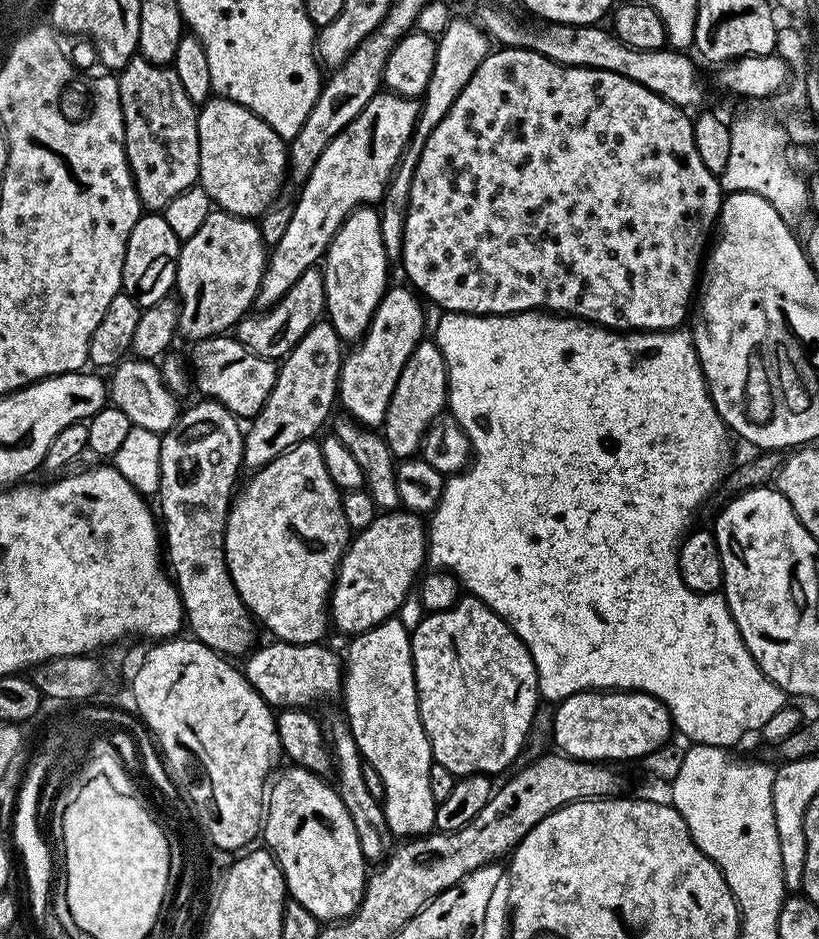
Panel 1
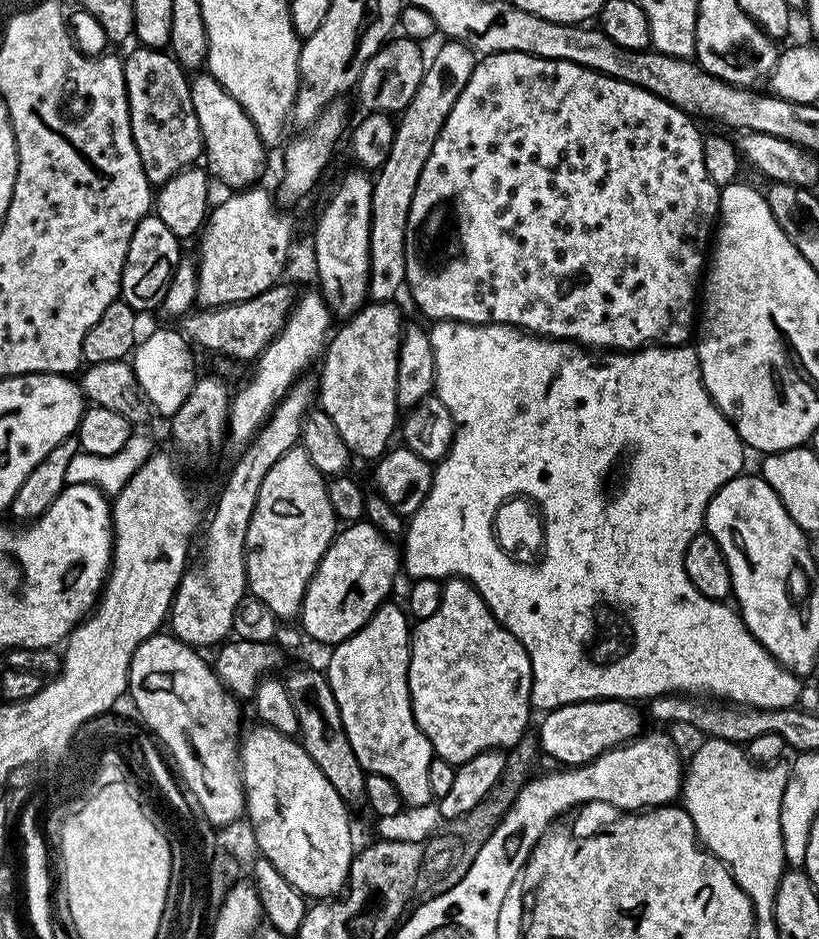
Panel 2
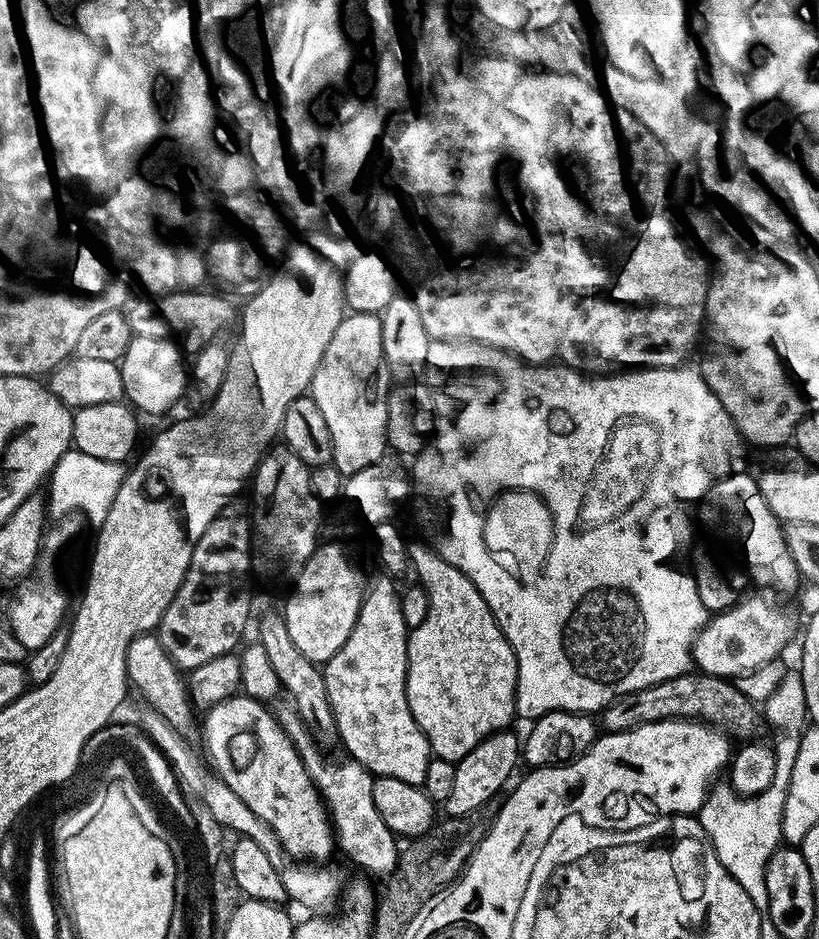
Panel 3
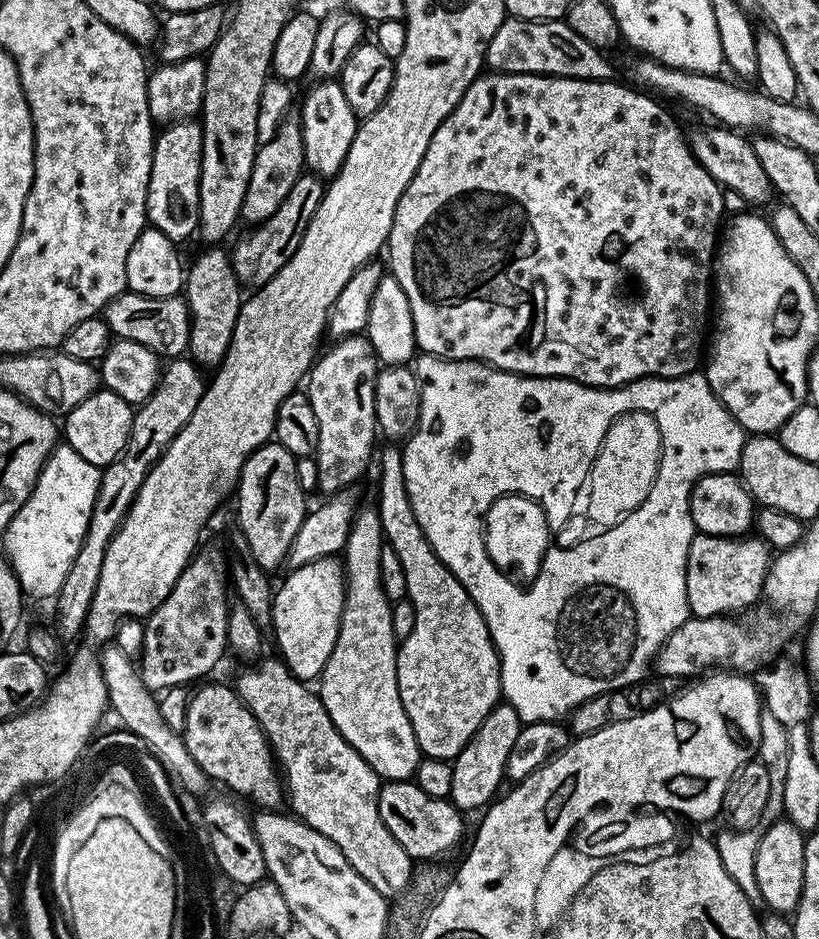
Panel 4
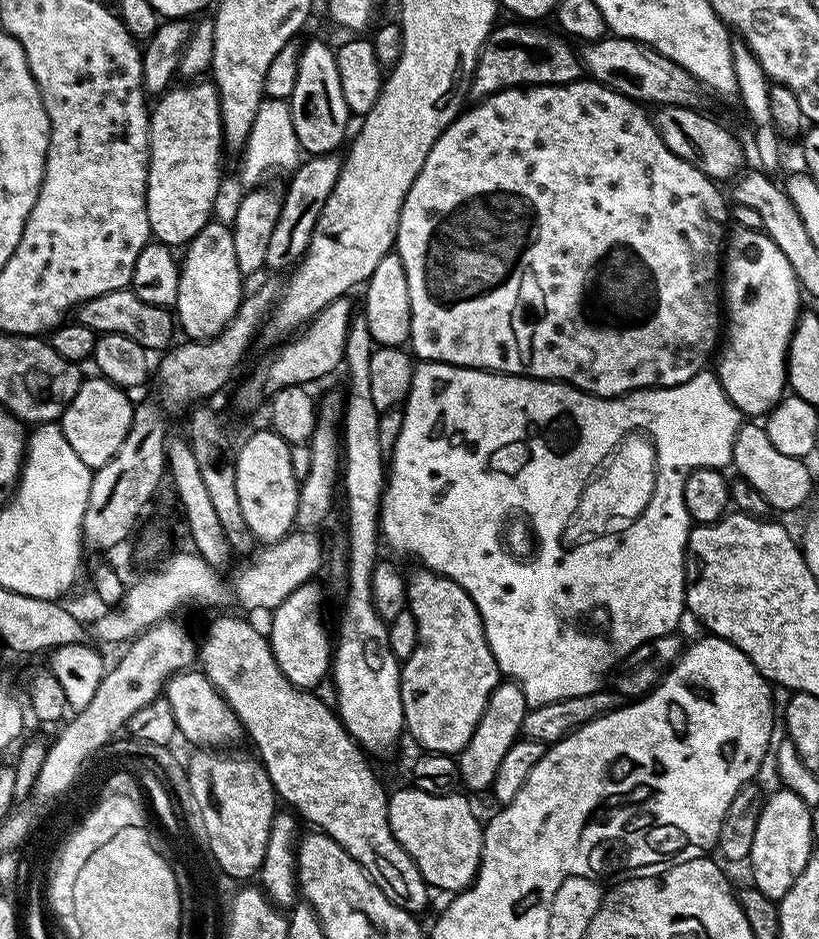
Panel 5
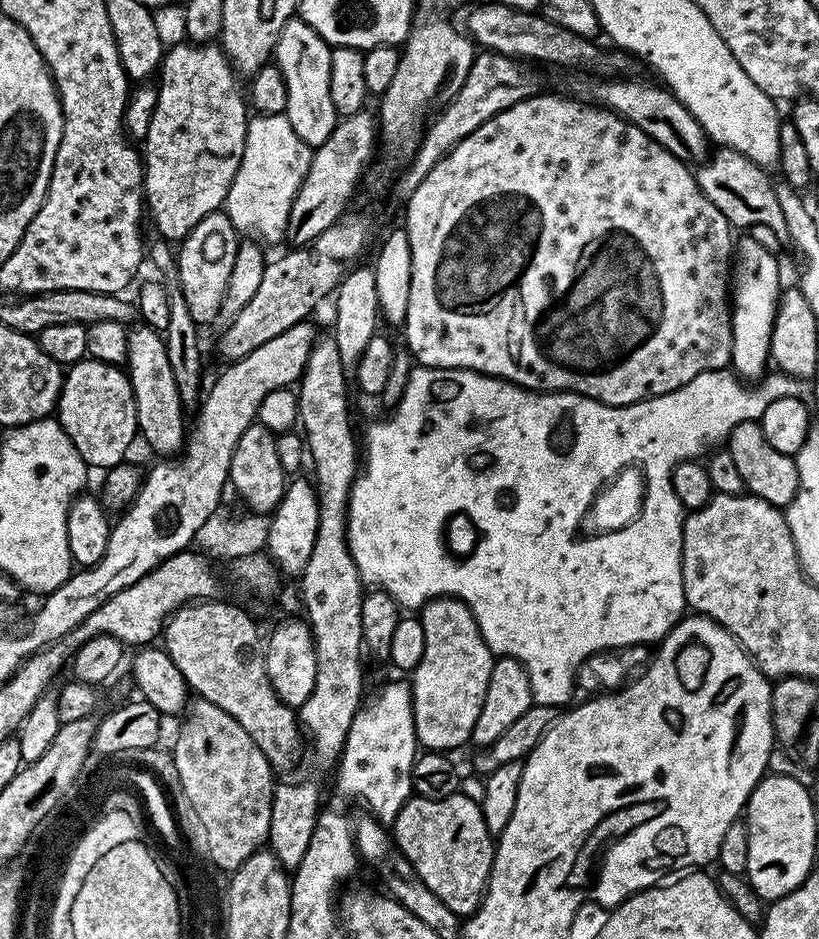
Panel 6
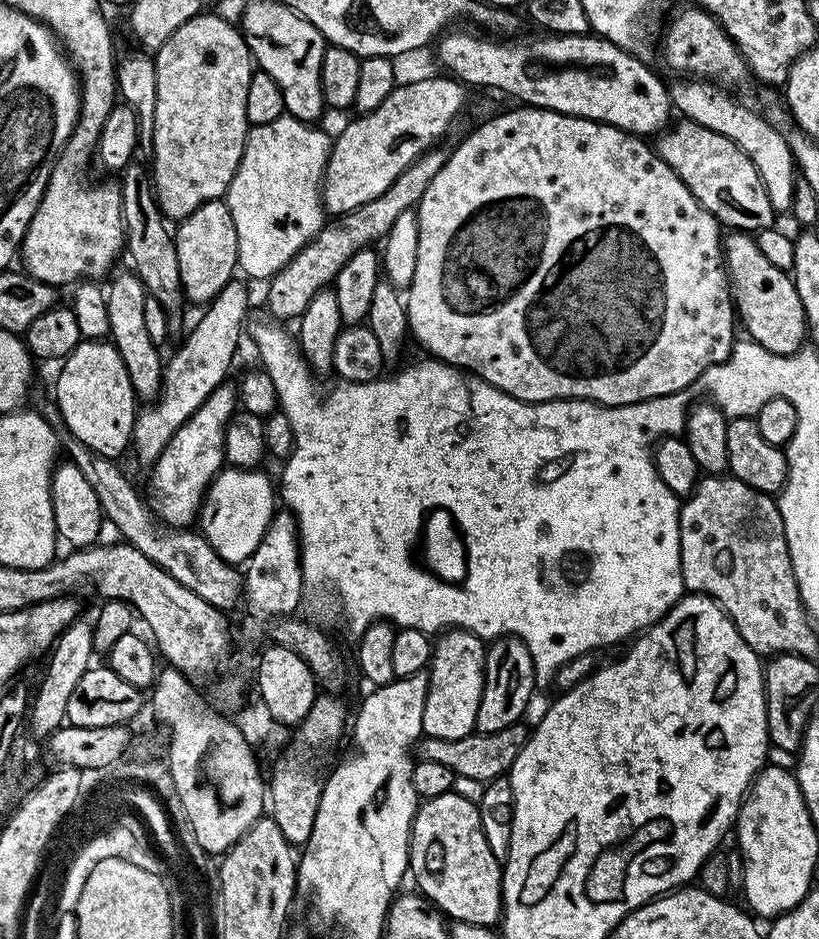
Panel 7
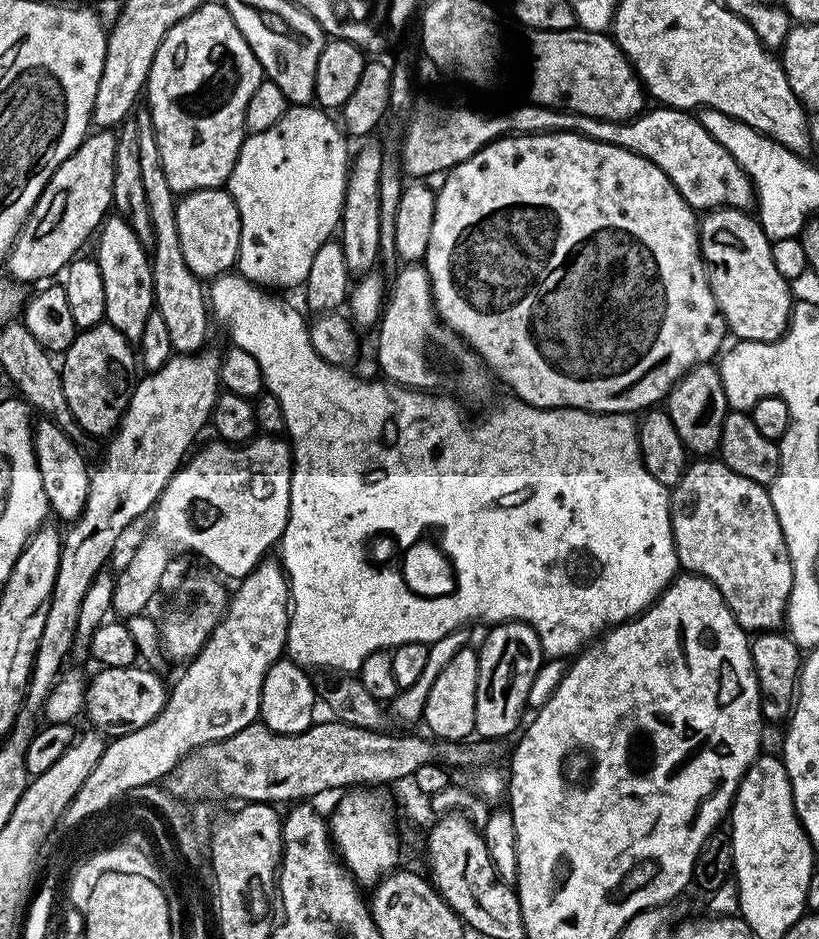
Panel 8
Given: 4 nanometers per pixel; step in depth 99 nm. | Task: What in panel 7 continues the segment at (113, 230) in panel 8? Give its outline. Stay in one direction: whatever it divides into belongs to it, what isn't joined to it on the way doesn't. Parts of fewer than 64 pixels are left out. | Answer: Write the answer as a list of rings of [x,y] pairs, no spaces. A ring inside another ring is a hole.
[[[127,270],[113,280],[106,295],[109,335],[116,349],[122,354],[122,360],[126,364],[132,388],[141,401],[155,401],[162,391],[164,360],[163,357],[160,358],[159,347],[150,338],[146,329],[145,302],[148,299],[147,290],[138,275],[132,270]]]

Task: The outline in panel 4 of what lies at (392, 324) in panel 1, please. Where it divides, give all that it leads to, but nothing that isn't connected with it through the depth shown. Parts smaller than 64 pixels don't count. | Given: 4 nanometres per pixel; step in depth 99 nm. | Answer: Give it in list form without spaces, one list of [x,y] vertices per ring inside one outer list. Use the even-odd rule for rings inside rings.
[[[359,334],[347,336],[344,339],[337,339],[332,345],[333,348],[328,353],[321,355],[319,359],[313,363],[307,377],[306,377],[306,395],[310,406],[314,406],[314,418],[318,418],[318,446],[316,447],[316,455],[314,457],[316,465],[320,467],[318,470],[318,488],[324,494],[331,494],[333,492],[343,492],[360,476],[360,471],[368,464],[368,459],[373,459],[374,448],[372,452],[372,443],[375,442],[376,436],[378,437],[377,422],[375,416],[375,380],[378,375],[378,357],[376,351],[373,350],[371,342],[369,342],[367,335]]]

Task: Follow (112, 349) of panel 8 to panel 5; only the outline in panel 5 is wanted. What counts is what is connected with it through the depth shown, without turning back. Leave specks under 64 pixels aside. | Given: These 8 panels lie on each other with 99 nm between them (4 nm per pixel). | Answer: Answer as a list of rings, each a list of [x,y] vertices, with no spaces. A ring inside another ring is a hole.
[[[103,378],[95,379],[85,379],[81,383],[78,394],[74,394],[58,421],[60,429],[66,434],[66,442],[74,446],[78,458],[82,458],[82,462],[93,470],[106,466],[106,462],[118,454],[118,446],[122,446],[130,430],[134,411],[134,400],[128,397],[131,395],[125,389]]]

